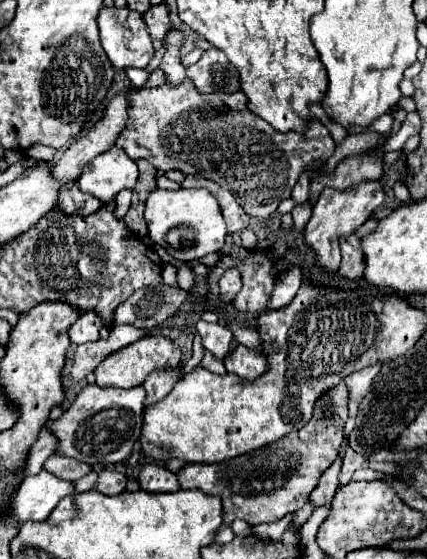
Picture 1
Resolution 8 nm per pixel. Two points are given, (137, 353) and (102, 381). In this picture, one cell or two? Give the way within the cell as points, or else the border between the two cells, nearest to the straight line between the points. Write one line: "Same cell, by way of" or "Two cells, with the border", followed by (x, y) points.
Same cell, by way of (120, 366)

